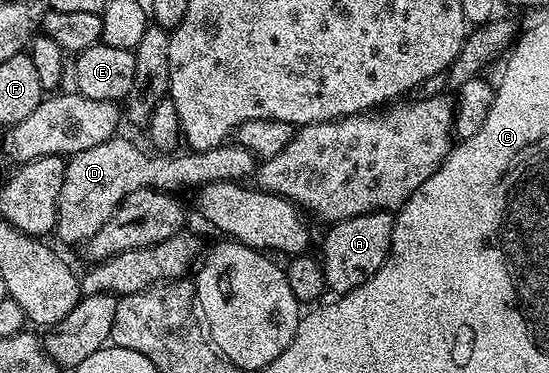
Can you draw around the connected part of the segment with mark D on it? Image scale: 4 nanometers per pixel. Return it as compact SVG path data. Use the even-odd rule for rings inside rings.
M116 135L94 148L70 156L66 162L63 185L57 202L54 234L65 243L84 243L106 224L122 200L131 193L149 188L173 193L181 187L196 189L203 184L227 180L242 182L256 172L256 156L236 143L224 143L215 149L148 156L133 142Z

